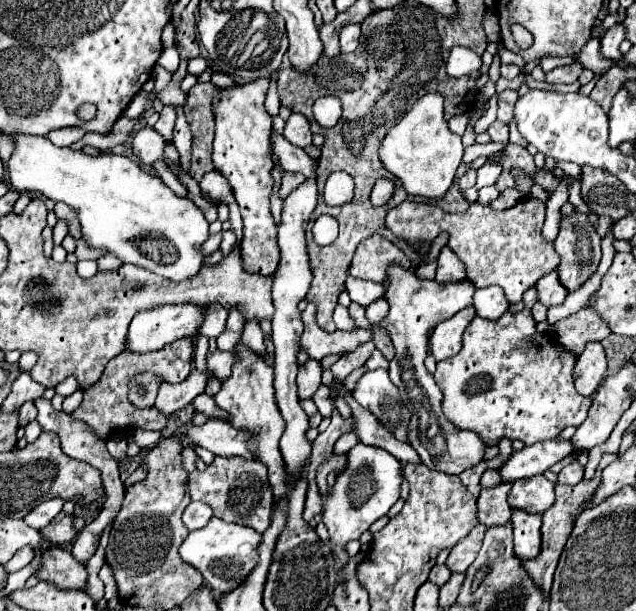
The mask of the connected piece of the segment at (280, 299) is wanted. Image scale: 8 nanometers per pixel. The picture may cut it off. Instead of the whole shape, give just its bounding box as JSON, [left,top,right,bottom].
[273,179,317,475]

